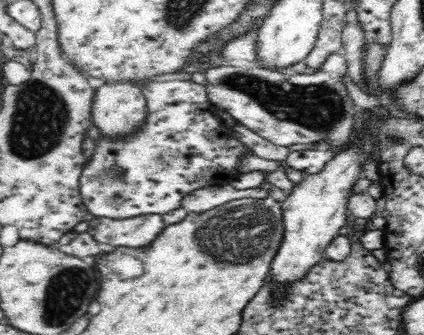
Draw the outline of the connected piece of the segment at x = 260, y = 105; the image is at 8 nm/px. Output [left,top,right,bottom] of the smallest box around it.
[203,53,357,149]

